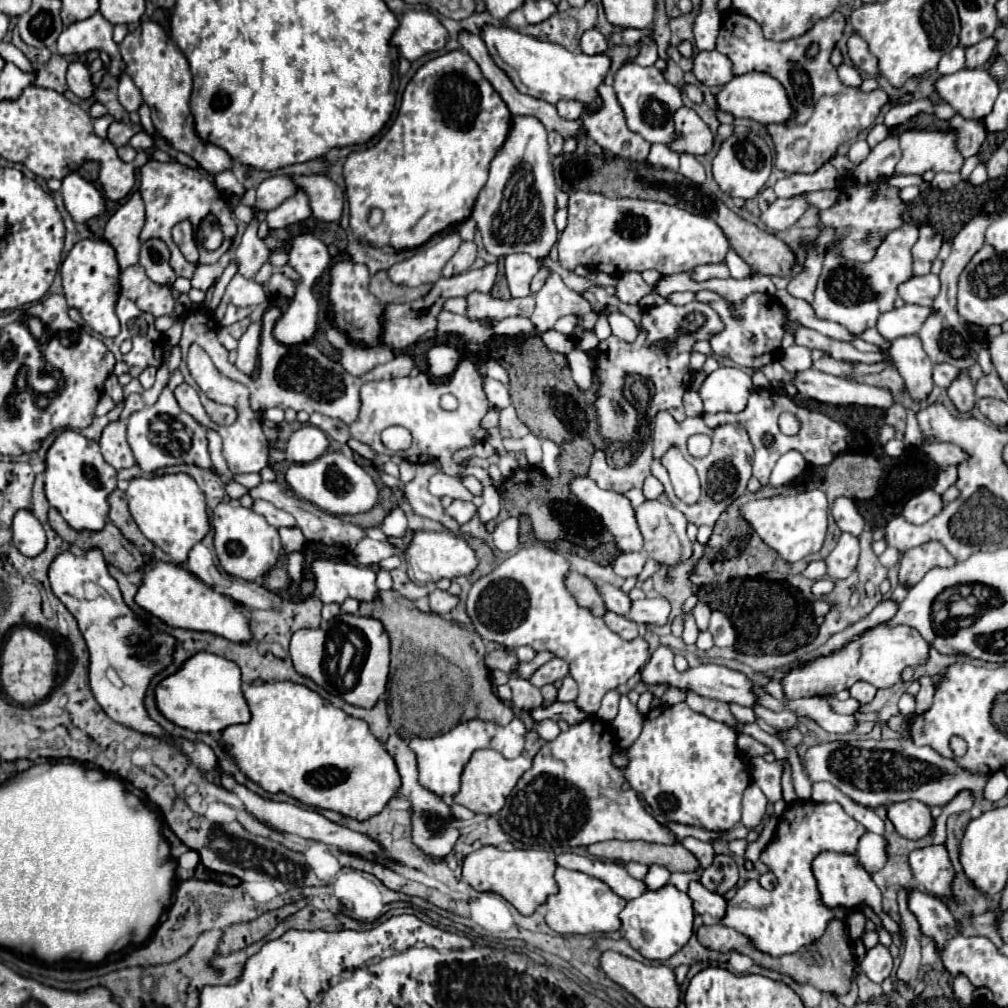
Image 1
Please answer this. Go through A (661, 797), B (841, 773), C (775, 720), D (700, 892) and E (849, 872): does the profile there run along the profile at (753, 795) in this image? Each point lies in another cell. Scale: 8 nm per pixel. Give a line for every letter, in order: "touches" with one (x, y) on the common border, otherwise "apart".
A: touches (741, 801)
B: apart
C: apart
D: apart
E: apart

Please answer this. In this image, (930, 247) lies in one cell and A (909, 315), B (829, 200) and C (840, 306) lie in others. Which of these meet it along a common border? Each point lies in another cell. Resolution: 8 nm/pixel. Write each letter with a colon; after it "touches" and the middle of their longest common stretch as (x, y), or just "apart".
A: apart
B: apart
C: touches (911, 252)

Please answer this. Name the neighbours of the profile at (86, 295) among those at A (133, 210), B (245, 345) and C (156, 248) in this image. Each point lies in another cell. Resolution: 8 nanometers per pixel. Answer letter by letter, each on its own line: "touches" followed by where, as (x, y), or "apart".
A: touches (114, 252)
B: apart
C: apart

